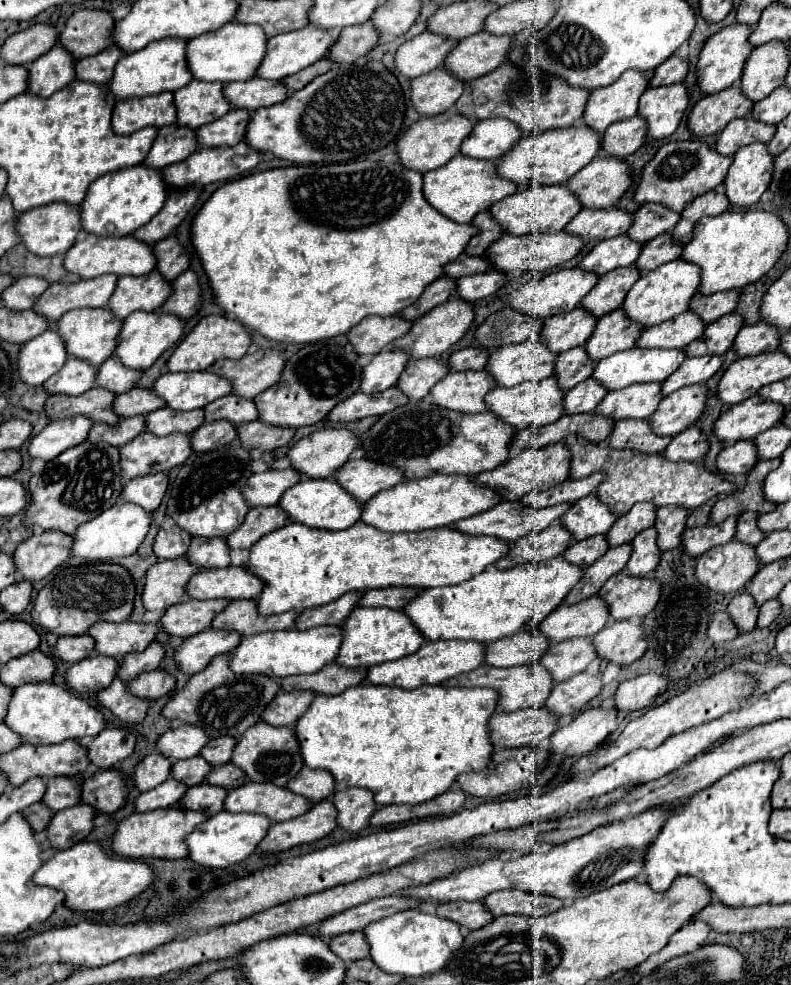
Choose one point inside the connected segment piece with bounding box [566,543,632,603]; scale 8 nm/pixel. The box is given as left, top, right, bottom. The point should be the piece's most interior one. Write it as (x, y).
(615, 560)

